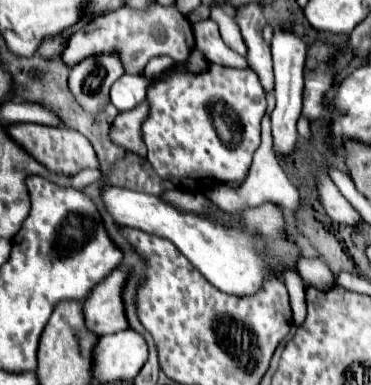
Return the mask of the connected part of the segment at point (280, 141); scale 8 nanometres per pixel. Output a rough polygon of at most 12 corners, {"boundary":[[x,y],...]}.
{"boundary":[[275,30],[273,150],[297,144],[305,42]]}

